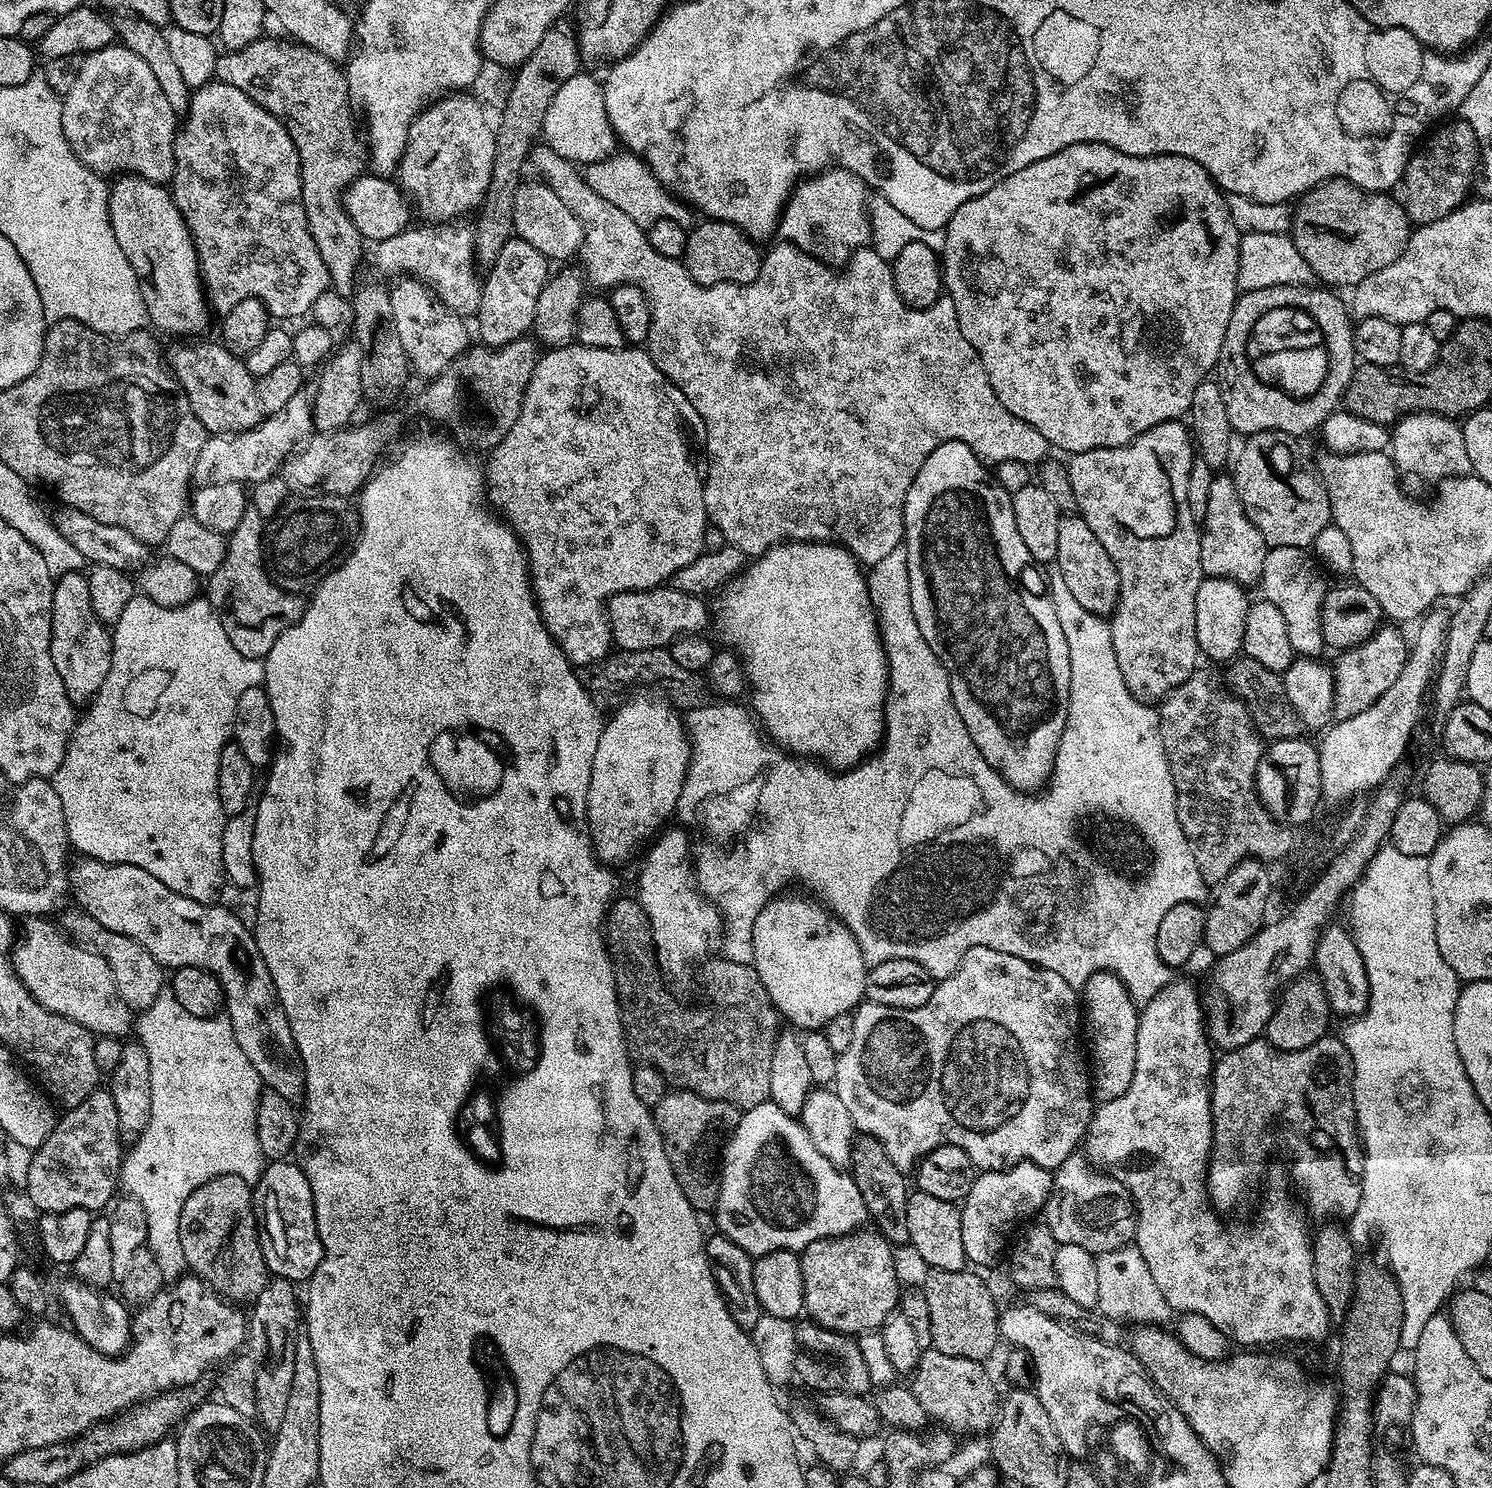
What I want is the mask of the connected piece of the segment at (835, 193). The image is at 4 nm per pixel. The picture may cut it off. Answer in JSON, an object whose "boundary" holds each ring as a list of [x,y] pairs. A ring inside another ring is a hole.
{"boundary":[[[828,166],[823,170],[801,179],[792,190],[784,206],[778,225],[778,232],[787,243],[803,245],[804,236],[812,236],[816,244],[829,244],[832,252],[841,258],[847,257],[850,250],[863,248],[872,235],[870,212],[864,208],[864,199],[870,195],[863,180],[850,170],[839,166]]]}

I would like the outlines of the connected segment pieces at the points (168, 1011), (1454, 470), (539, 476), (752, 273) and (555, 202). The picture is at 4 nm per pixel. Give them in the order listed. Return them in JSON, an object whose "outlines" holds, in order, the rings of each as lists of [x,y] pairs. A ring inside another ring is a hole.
{"outlines":[[[[163,990],[150,1003],[148,1009],[135,1021],[134,1032],[139,1043],[150,1058],[150,1122],[146,1130],[135,1137],[132,1149],[127,1149],[120,1170],[119,1187],[137,1200],[148,1217],[148,1243],[162,1270],[165,1281],[171,1282],[186,1272],[182,1242],[178,1234],[180,1211],[186,1206],[186,1198],[198,1190],[210,1178],[222,1174],[234,1174],[249,1182],[259,1181],[264,1173],[265,1158],[258,1146],[256,1133],[256,1111],[262,1091],[262,1081],[258,1070],[250,1066],[250,1058],[242,1054],[238,1038],[234,1038],[232,1023],[227,1015],[217,1014],[198,1018],[186,1014],[178,1006],[178,998],[170,990]]],[[[1411,412],[1397,420],[1390,432],[1390,455],[1401,473],[1413,472],[1431,482],[1449,480],[1455,476],[1466,476],[1471,473],[1470,458],[1466,455],[1466,438],[1464,429],[1453,417],[1440,416],[1436,412]]],[[[573,342],[561,348],[549,348],[534,366],[534,374],[530,374],[518,422],[514,422],[506,438],[502,438],[502,442],[498,442],[498,446],[487,453],[488,503],[512,527],[515,539],[520,541],[526,553],[530,588],[535,595],[537,609],[544,618],[544,627],[548,629],[560,651],[566,654],[569,665],[595,666],[613,651],[612,631],[606,611],[608,599],[619,592],[650,590],[667,585],[676,572],[682,570],[682,566],[690,566],[690,562],[694,562],[694,558],[705,551],[704,535],[710,525],[704,501],[702,472],[701,469],[700,472],[696,469],[695,462],[688,457],[688,448],[680,433],[680,416],[667,391],[669,389],[662,370],[658,370],[651,354],[643,347],[595,348]]],[[[704,218],[689,231],[682,257],[684,269],[702,286],[715,284],[749,284],[758,278],[762,252],[757,241],[730,222]]],[[[532,178],[532,181],[521,183],[517,194],[514,197],[513,208],[513,224],[515,235],[519,239],[530,242],[530,246],[534,246],[534,250],[538,250],[549,261],[564,260],[560,262],[568,262],[568,260],[579,253],[582,242],[584,241],[584,226],[578,222],[578,218],[570,210],[570,206],[566,206],[566,202],[562,202],[562,198],[558,198],[558,194],[554,190],[550,190],[539,179]]]]}

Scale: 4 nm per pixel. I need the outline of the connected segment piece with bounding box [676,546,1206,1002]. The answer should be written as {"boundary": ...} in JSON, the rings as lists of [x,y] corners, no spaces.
{"boundary":[[[902,546],[890,550],[882,562],[871,565],[866,572],[868,596],[872,600],[872,607],[876,609],[876,623],[880,626],[880,641],[884,643],[888,663],[884,738],[874,758],[865,758],[852,768],[833,770],[823,763],[797,758],[769,742],[753,713],[745,705],[744,709],[740,702],[713,702],[701,708],[687,709],[683,721],[692,745],[692,757],[676,806],[678,816],[692,824],[700,824],[704,831],[704,845],[701,846],[700,853],[697,856],[695,853],[694,856],[694,879],[704,897],[720,911],[722,937],[724,936],[723,955],[727,959],[739,964],[751,964],[752,935],[758,914],[783,889],[780,888],[783,884],[797,880],[813,892],[809,893],[818,898],[819,903],[831,915],[848,927],[850,934],[854,934],[862,950],[864,963],[869,966],[890,962],[890,958],[910,958],[910,962],[926,966],[932,979],[939,982],[954,974],[956,963],[964,957],[966,950],[974,946],[990,946],[990,950],[1002,950],[1002,954],[1014,954],[1014,958],[1022,958],[1037,964],[1039,968],[1054,970],[1054,974],[1066,978],[1066,982],[1077,990],[1083,989],[1084,984],[1096,972],[1112,972],[1128,987],[1128,995],[1137,1002],[1151,1000],[1164,987],[1166,964],[1156,950],[1158,922],[1162,922],[1162,914],[1166,914],[1170,906],[1203,901],[1206,885],[1198,870],[1198,862],[1194,862],[1190,842],[1186,834],[1182,834],[1182,826],[1178,822],[1174,782],[1164,747],[1162,744],[1152,744],[1152,719],[1158,715],[1157,709],[1151,703],[1138,700],[1126,686],[1122,670],[1118,670],[1109,621],[1078,606],[1074,594],[1066,590],[1066,578],[1062,578],[1062,570],[1053,567],[1049,572],[1046,583],[1054,602],[1054,614],[1058,614],[1058,622],[1062,625],[1062,634],[1066,634],[1066,646],[1070,650],[1070,690],[1064,733],[1056,751],[1052,774],[1042,794],[1029,794],[1019,788],[1012,788],[984,761],[978,746],[974,746],[954,706],[946,670],[938,654],[934,654],[930,642],[922,638],[918,622],[914,622],[914,610],[910,606],[910,570],[906,566],[906,550]]]}

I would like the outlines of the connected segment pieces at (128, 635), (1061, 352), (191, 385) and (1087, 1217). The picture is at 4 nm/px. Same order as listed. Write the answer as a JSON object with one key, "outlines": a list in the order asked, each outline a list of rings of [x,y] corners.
{"outlines":[[[[134,594],[130,598],[126,610],[122,610],[122,618],[111,629],[112,633],[112,665],[98,694],[87,705],[88,713],[79,717],[72,729],[72,739],[62,758],[62,766],[50,778],[58,799],[62,802],[62,814],[66,818],[68,842],[76,848],[81,857],[106,862],[107,864],[129,864],[138,866],[138,870],[146,870],[146,874],[154,874],[162,886],[170,886],[174,894],[182,894],[194,902],[213,903],[217,899],[220,887],[226,884],[224,863],[222,862],[222,834],[226,817],[222,810],[222,802],[218,798],[218,758],[222,758],[222,750],[232,736],[232,723],[236,717],[238,698],[246,694],[246,690],[259,688],[264,683],[263,660],[251,660],[238,650],[234,650],[234,642],[226,638],[226,630],[222,630],[222,622],[207,598],[197,598],[177,608],[162,606],[143,594]]],[[[1075,144],[1058,150],[1058,154],[1050,154],[1050,158],[1030,162],[1030,166],[1002,178],[1002,182],[990,186],[990,190],[970,198],[970,202],[962,202],[962,206],[958,206],[958,210],[954,210],[947,229],[943,233],[942,271],[944,273],[944,292],[954,302],[954,310],[958,314],[958,326],[962,330],[966,342],[970,342],[970,346],[974,346],[978,358],[982,358],[982,366],[990,378],[990,386],[994,386],[994,394],[998,394],[1002,406],[1006,406],[1006,410],[1010,410],[1010,414],[1014,414],[1019,420],[1024,420],[1030,426],[1034,426],[1034,430],[1038,430],[1038,434],[1042,434],[1042,438],[1046,438],[1053,449],[1061,448],[1062,451],[1068,452],[1067,454],[1085,452],[1090,450],[1088,444],[1100,445],[1100,440],[1080,440],[1080,436],[1076,436],[1076,424],[1072,424],[1072,412],[1076,412],[1076,400],[1084,400],[1084,404],[1088,404],[1088,400],[1096,400],[1096,396],[1100,396],[1100,392],[1104,392],[1104,400],[1108,400],[1108,404],[1112,404],[1112,408],[1116,408],[1116,440],[1108,440],[1108,448],[1117,448],[1123,444],[1129,444],[1131,440],[1138,438],[1146,430],[1150,430],[1162,422],[1180,420],[1188,411],[1190,398],[1194,398],[1194,390],[1198,390],[1198,386],[1203,380],[1209,379],[1211,372],[1208,371],[1211,368],[1213,371],[1217,367],[1222,342],[1226,338],[1226,326],[1230,326],[1230,314],[1234,310],[1238,299],[1238,250],[1240,249],[1241,235],[1240,228],[1234,226],[1234,218],[1230,218],[1225,193],[1220,185],[1212,179],[1212,175],[1198,162],[1181,156],[1122,154],[1122,150],[1114,150],[1105,144]]],[[[180,342],[176,349],[171,353],[170,351],[166,356],[166,363],[172,373],[175,376],[176,380],[182,386],[182,390],[188,398],[190,398],[190,408],[194,410],[194,414],[198,418],[198,422],[202,422],[202,426],[210,434],[219,434],[222,432],[245,432],[250,430],[254,426],[258,426],[263,422],[266,415],[262,402],[258,402],[258,390],[256,389],[257,377],[254,377],[250,374],[248,367],[244,365],[243,359],[234,354],[230,354],[230,350],[226,350],[224,345],[219,342],[213,342],[213,344],[184,344],[188,342]]],[[[1083,1154],[1070,1155],[1055,1168],[1052,1192],[1042,1216],[1057,1245],[1082,1246],[1082,1250],[1093,1254],[1127,1248],[1136,1239],[1136,1203],[1132,1195],[1113,1176],[1098,1174]]]]}

